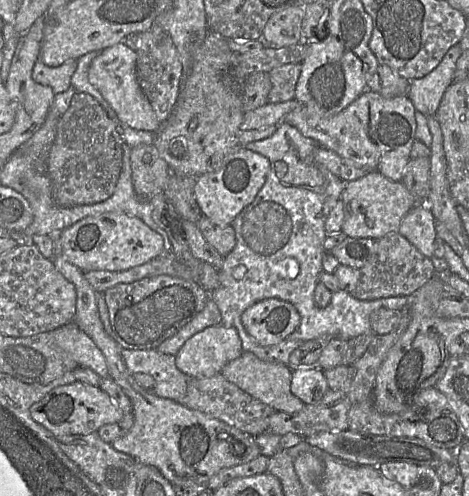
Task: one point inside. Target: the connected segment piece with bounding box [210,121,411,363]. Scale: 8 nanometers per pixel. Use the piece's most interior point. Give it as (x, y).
(279, 249)

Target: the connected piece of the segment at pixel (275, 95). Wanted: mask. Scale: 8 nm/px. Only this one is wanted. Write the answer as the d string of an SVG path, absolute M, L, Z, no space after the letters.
M287 63L268 72L272 84L268 102L279 103L295 99L301 68L301 63Z

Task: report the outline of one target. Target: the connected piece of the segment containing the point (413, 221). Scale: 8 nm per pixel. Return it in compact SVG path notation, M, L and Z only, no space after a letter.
M426 203L414 206L403 218L398 233L418 251L432 259L437 245L436 219Z

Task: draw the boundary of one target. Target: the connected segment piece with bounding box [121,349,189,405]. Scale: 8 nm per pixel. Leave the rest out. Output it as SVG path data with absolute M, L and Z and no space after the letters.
M122 349L122 358L130 373L146 373L153 377L153 393L184 405L188 377L175 365L175 356L157 350Z

